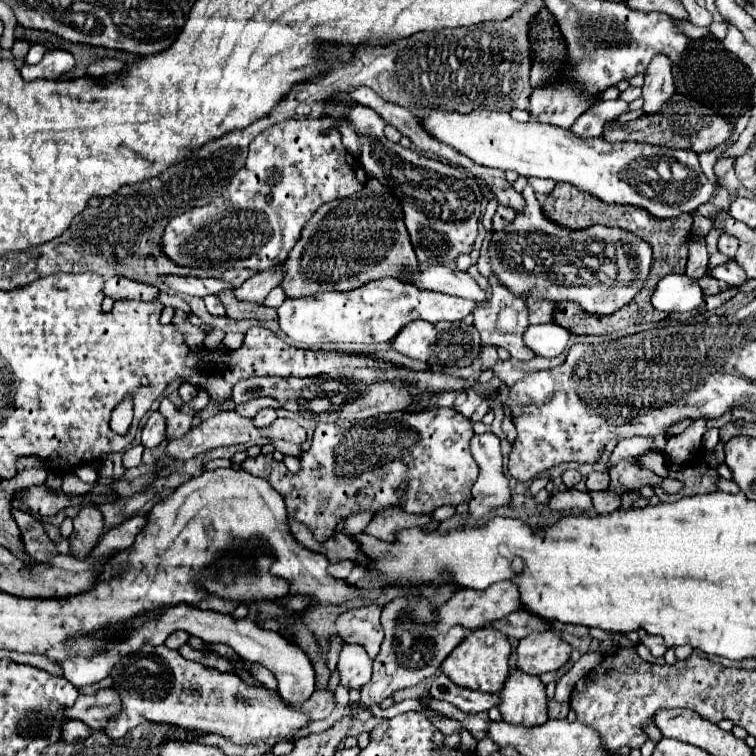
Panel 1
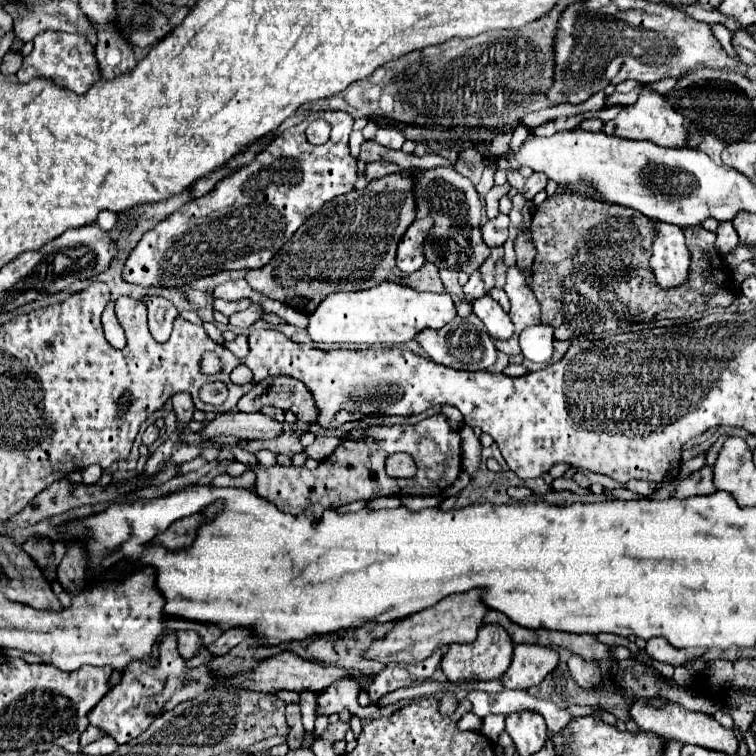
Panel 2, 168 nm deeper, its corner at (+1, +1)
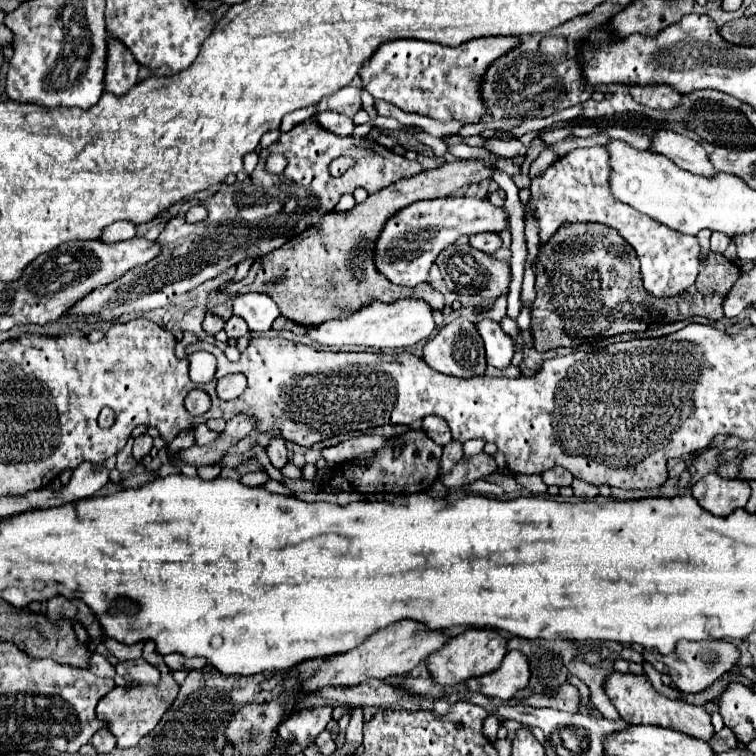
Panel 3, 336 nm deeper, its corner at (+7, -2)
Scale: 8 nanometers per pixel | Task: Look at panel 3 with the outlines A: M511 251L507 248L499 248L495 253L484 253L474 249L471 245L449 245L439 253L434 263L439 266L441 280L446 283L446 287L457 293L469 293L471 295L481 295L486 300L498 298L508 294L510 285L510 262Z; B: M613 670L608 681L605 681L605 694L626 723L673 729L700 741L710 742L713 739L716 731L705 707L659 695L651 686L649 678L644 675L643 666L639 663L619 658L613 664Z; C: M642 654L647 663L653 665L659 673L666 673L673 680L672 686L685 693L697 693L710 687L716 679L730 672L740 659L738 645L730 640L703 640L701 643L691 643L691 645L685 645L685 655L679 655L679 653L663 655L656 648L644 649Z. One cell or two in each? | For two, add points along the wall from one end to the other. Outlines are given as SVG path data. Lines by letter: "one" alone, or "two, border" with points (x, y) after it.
A: one
B: two, border (614, 672), (629, 674), (643, 675)
C: one

